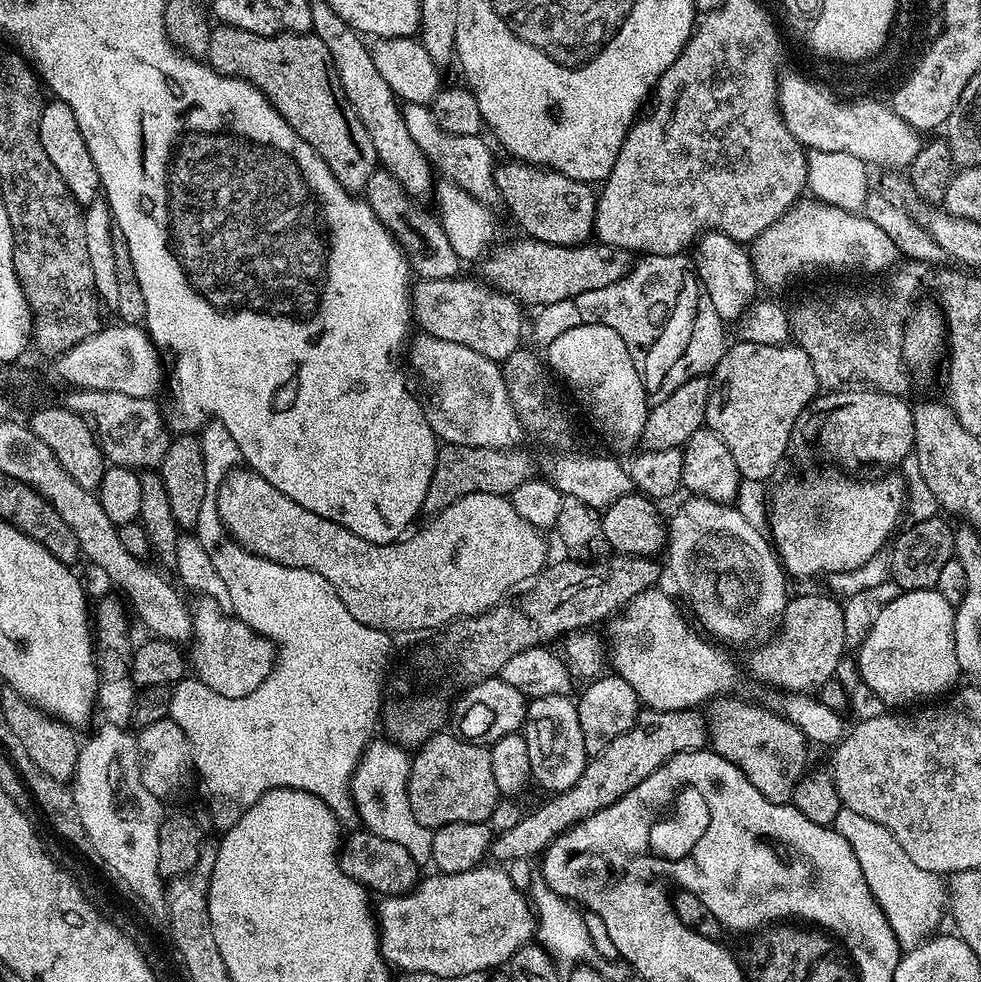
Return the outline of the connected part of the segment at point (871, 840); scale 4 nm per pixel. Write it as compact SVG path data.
M841 807L836 816L834 827L846 842L850 842L850 848L854 850L854 856L858 858L858 864L862 866L862 874L886 918L890 922L890 930L898 938L901 949L916 948L919 944L933 935L940 924L940 919L946 916L946 884L941 873L922 870L902 846L878 822L870 818L862 818L854 810Z

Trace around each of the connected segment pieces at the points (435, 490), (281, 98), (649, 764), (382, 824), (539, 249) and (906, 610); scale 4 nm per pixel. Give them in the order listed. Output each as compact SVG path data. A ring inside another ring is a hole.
M444 446L437 451L434 474L430 478L430 486L426 490L423 511L428 514L441 512L446 506L458 502L460 496L466 494L494 494L495 496L508 496L522 482L533 479L532 460L526 453L515 448L462 448L459 446Z
M217 23L210 34L206 63L223 76L237 76L239 80L257 88L282 114L282 118L286 118L288 125L303 140L310 142L310 146L314 146L314 150L327 162L346 191L353 194L363 193L366 182L370 182L370 174L374 174L378 167L374 142L370 142L366 126L362 126L358 114L350 106L334 62L330 58L330 50L322 43L322 38L306 32L280 32L277 36L263 36L250 34L250 30L242 30L238 26Z
M649 708L641 711L636 724L626 734L614 738L606 750L589 759L582 770L582 778L574 782L565 792L549 795L545 804L540 804L532 813L524 814L520 820L504 832L499 833L492 841L490 849L493 861L528 860L531 856L539 857L552 841L566 830L570 830L578 822L590 818L598 810L618 802L638 782L650 778L654 770L658 770L671 756L683 752L699 752L709 743L710 728L700 717L699 711L683 708L682 710L654 710Z
M387 738L373 739L352 775L352 797L360 815L360 824L365 829L398 842L416 864L424 866L432 858L433 829L422 826L422 822L414 818L414 810L410 810L408 775L411 769L409 753L401 745Z
M519 238L501 252L492 250L483 261L483 279L500 289L521 305L548 305L563 300L575 300L584 291L613 286L628 275L634 265L633 253L618 246L585 242L575 246L547 244L541 240ZM488 260L488 261L487 261Z
M933 589L901 591L876 617L860 644L860 653L855 653L854 659L866 686L874 690L878 698L882 698L885 706L892 704L912 704L915 700L928 702L939 692L947 693L953 687L956 679L961 679L962 673L956 657L956 643L954 642L954 618L956 610L953 604L946 602L942 594Z

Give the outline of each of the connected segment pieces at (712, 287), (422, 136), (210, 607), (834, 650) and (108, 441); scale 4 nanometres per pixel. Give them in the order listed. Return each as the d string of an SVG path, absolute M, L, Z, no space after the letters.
M705 232L694 245L694 259L703 295L712 303L715 315L724 322L739 321L758 299L758 281L749 249L721 232Z
M427 104L403 105L406 128L410 130L410 138L418 142L422 154L437 169L444 171L443 175L454 181L462 190L466 190L474 198L478 198L483 204L495 205L499 201L500 191L496 188L497 161L492 161L492 152L484 141L483 135L471 136L470 134L452 134L442 128L436 120L433 109Z
M197 599L191 605L192 610L192 639L190 641L190 668L196 676L201 680L203 687L210 692L217 692L219 696L226 698L242 698L246 694L250 694L254 690L258 690L258 686L262 686L262 682L272 672L273 664L278 660L278 649L271 640L264 636L258 635L250 626L246 626L246 622L242 622L234 614L229 614L225 609L216 605L213 600Z
M793 595L789 599L778 625L778 635L767 646L756 650L761 652L756 652L752 656L754 675L768 680L764 682L777 689L809 694L819 693L823 684L835 677L838 662L846 654L844 608L835 595L825 595Z
M89 388L72 390L69 393L62 400L63 406L87 421L89 428L94 430L96 441L109 465L133 470L152 470L162 462L170 443L170 428L166 423L165 413L164 416L160 413L155 399L147 396L134 398L130 394L99 392Z

